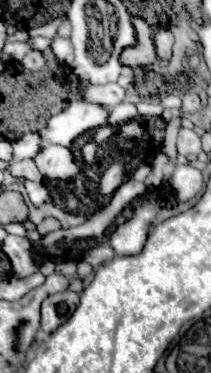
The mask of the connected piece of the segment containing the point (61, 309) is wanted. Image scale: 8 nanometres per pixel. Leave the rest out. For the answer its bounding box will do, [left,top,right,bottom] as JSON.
[42,289,78,333]

